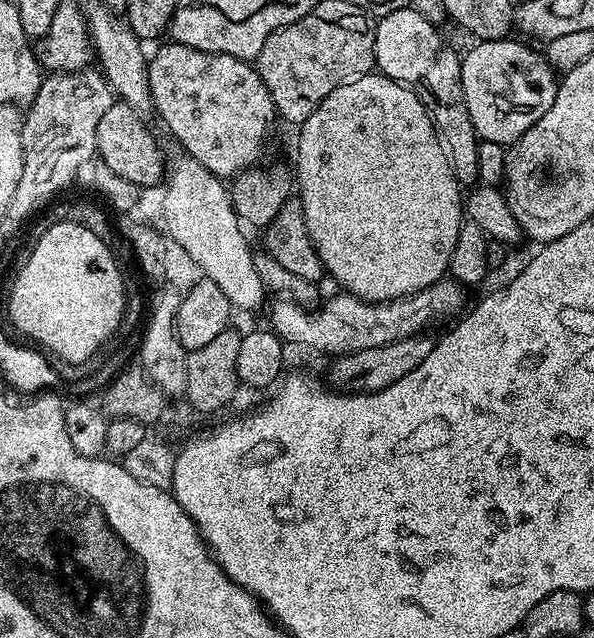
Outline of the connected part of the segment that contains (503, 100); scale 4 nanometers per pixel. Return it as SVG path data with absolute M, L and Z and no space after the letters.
M503 39L500 41L479 40L467 51L462 62L462 86L464 99L468 103L468 115L472 115L472 127L478 132L479 138L491 141L503 147L509 147L524 135L552 107L552 99L556 99L558 81L556 73L541 52L529 49L518 41Z

